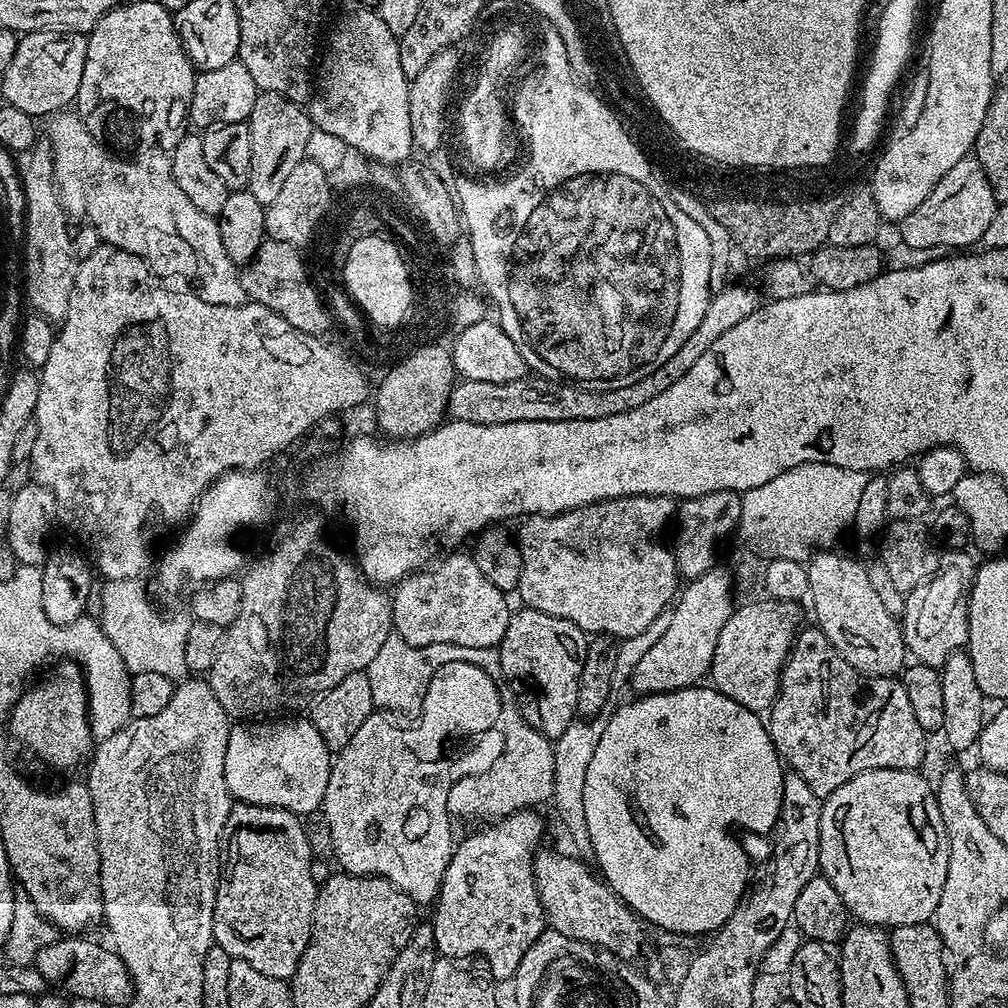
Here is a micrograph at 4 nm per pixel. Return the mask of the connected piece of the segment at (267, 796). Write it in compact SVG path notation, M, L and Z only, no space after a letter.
M272 718L267 722L236 722L229 727L226 742L226 786L233 801L242 804L274 806L297 814L317 811L324 802L326 782L330 782L333 753L329 752L326 742L322 742L322 734L318 734L311 719L276 719L280 718Z

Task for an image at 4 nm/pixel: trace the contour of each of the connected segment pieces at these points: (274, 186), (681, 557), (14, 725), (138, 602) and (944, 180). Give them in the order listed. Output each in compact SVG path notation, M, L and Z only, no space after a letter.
M260 92L246 123L250 126L250 143L254 149L254 158L250 158L250 178L246 190L254 194L258 202L267 206L274 202L274 198L278 198L286 177L294 171L294 166L305 159L306 142L314 129L312 117L301 105L287 100L285 96Z
M714 490L710 494L689 496L679 501L674 512L674 528L676 524L676 545L670 551L676 560L677 573L685 581L702 578L702 574L714 567L712 560L716 556L716 547L720 540L737 531L742 514L741 493L730 490Z
M60 662L56 666L45 680L37 679L20 695L6 717L6 727L13 741L21 740L30 751L37 752L50 767L76 768L80 763L81 767L94 748L88 714L88 689L79 664Z
M134 578L103 583L98 613L100 627L122 654L129 673L166 674L173 682L178 682L189 673L186 666L186 635L189 634L191 619L186 612L178 612L170 618L162 616L150 602L144 582Z
M966 158L957 162L951 170L946 170L942 178L938 178L934 190L926 194L926 202L922 202L918 210L910 210L910 214L906 214L906 218L899 221L898 236L908 246L935 250L968 250L983 241L997 207L994 190L982 166L974 158Z

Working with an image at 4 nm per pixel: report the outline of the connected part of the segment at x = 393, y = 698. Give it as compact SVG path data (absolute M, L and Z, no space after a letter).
M393 634L386 638L386 642L382 642L378 654L374 654L374 662L370 662L366 670L370 678L370 694L374 694L375 707L385 713L395 714L396 706L400 706L400 692L402 692L402 698L406 702L406 718L416 718L418 709L426 698L426 686L430 686L430 678L448 662L487 670L501 685L505 683L500 653L496 648L475 648L453 644L431 644L415 648L407 644L401 636Z

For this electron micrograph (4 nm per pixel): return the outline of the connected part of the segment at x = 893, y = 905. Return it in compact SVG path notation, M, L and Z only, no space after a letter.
M897 768L870 770L850 778L823 801L819 871L842 894L842 902L861 925L893 929L903 924L926 924L938 910L942 886L946 886L950 842L933 785L920 774Z

